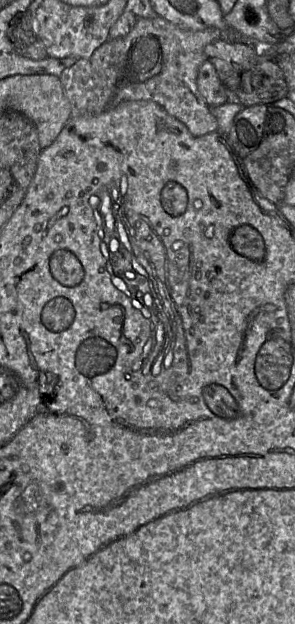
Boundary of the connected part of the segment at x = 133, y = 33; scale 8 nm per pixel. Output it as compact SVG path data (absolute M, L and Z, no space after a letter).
M160 16L139 18L133 29L124 37L108 40L88 58L79 58L60 74L60 82L71 107L71 118L102 113L126 101L151 101L181 121L194 136L218 131L218 122L200 94L197 77L200 67L208 60L205 47L222 39L222 31L207 28L192 31L179 27Z

